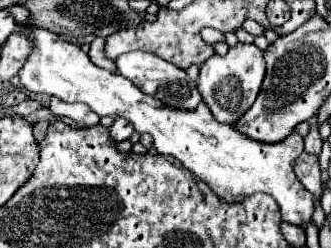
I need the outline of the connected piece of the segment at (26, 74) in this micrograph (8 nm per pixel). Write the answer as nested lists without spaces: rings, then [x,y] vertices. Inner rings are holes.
[[[17,26],[17,32],[23,32],[35,40],[33,52],[19,70],[21,86],[27,92],[57,96],[65,102],[83,102],[99,116],[125,118],[139,134],[149,132],[155,138],[155,148],[159,154],[175,156],[223,200],[233,202],[233,198],[239,194],[251,196],[255,192],[267,192],[277,200],[285,222],[303,228],[309,224],[315,210],[313,196],[303,188],[293,172],[293,162],[303,152],[303,138],[297,132],[275,144],[257,142],[241,134],[235,126],[217,122],[203,102],[195,110],[173,110],[171,106],[165,106],[161,100],[141,92],[121,74],[95,66],[79,46],[49,30],[25,30]]]

